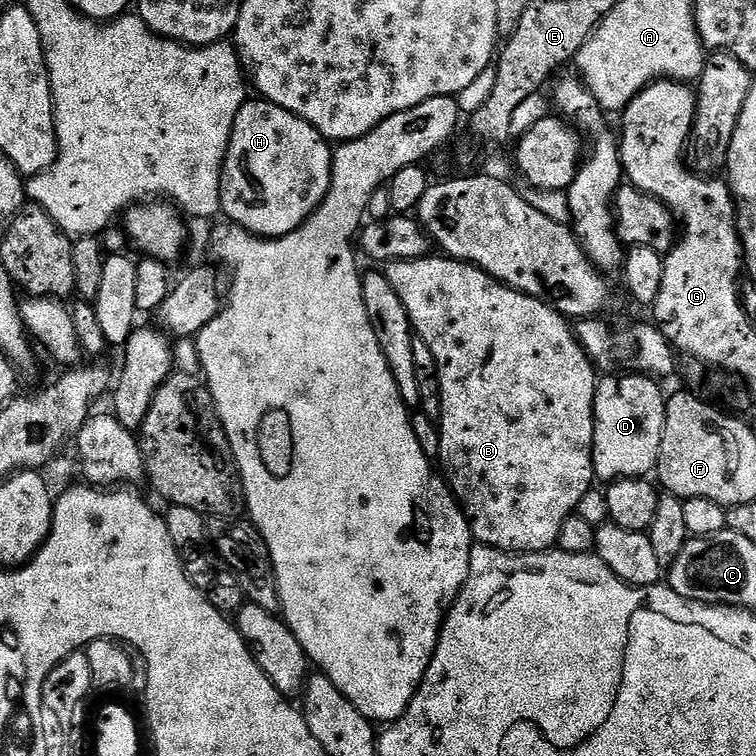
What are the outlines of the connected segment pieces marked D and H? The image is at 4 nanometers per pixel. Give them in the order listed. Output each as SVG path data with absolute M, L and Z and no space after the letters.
M608 374L596 386L592 471L597 481L635 480L655 469L666 422L666 392L643 374Z
M249 99L242 110L238 110L238 118L230 134L220 179L220 212L228 215L235 227L245 228L253 236L275 238L290 234L298 226L302 226L326 198L332 177L333 149L323 134L310 126L310 122L268 100L255 99Z

